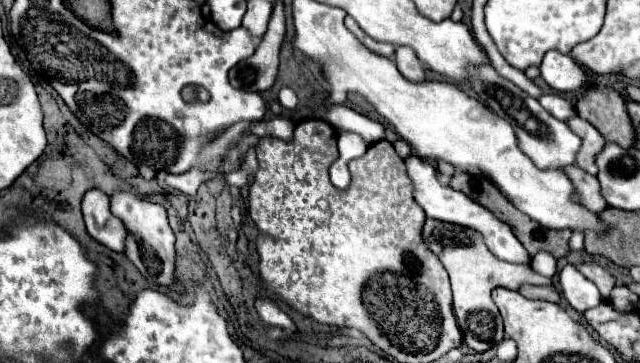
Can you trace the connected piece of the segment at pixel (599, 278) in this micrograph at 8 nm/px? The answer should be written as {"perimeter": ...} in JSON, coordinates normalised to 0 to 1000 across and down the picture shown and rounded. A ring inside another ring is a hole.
{"perimeter":[[[903,725],[900,736],[903,736],[903,747],[906,747],[909,758],[916,758],[916,769],[922,769],[922,774],[938,796],[941,818],[950,824],[950,813],[953,813],[953,802],[956,802],[963,769],[959,769],[947,741],[941,741],[941,736],[931,730],[931,725],[919,725],[919,730],[916,730],[916,725]]]}

